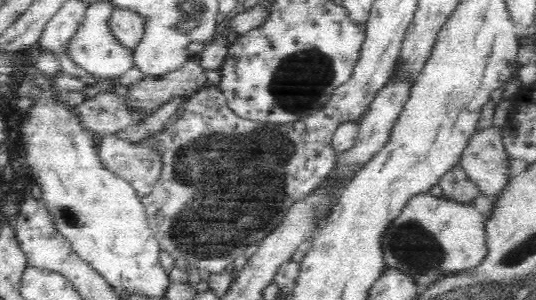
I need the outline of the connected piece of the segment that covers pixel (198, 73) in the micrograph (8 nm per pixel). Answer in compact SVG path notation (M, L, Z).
M199 42L190 47L194 56L187 60L177 71L169 72L160 76L143 76L136 83L129 84L129 89L124 95L122 104L136 113L136 115L150 116L155 113L159 107L163 107L167 101L171 101L173 97L191 96L199 89L204 89L207 86L207 77L205 69L201 66L201 51L203 51L204 42Z

